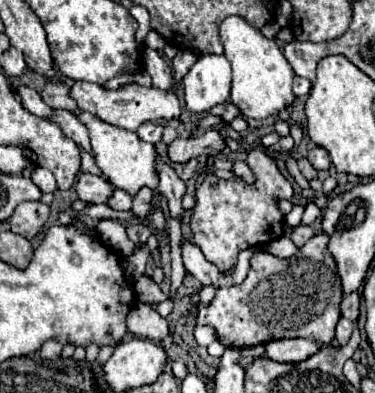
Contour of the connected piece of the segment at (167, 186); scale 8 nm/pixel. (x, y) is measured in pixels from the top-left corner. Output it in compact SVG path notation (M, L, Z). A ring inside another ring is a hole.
M157 157L157 173L159 173L159 195L167 197L169 213L181 217L183 215L181 197L185 193L185 183L177 177L173 167L167 161L163 161L161 157Z

